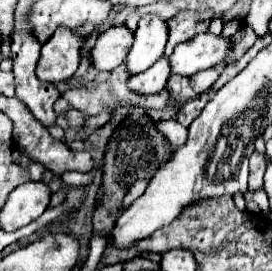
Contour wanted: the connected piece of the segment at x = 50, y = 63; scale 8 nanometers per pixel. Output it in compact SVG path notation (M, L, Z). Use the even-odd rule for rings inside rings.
M85 23L83 27L71 31L59 27L53 37L41 47L41 59L37 63L37 77L43 81L59 83L73 77L81 63L81 49L87 37L93 33L93 25Z

